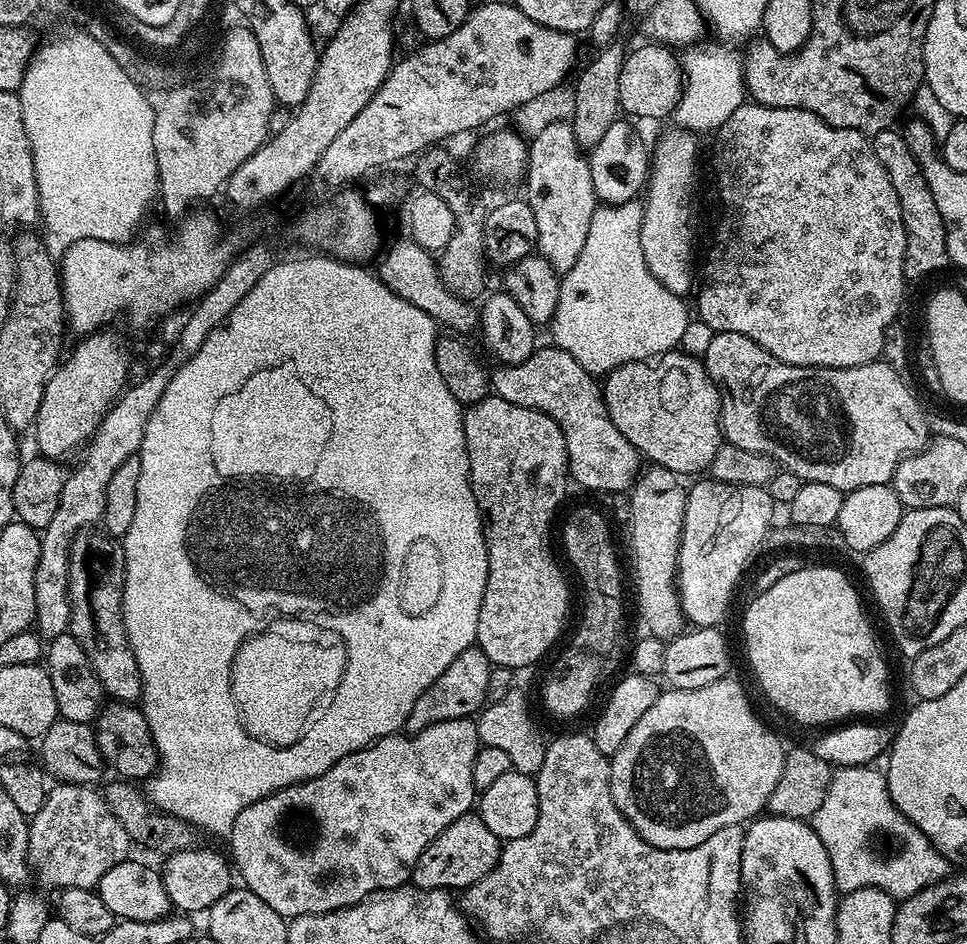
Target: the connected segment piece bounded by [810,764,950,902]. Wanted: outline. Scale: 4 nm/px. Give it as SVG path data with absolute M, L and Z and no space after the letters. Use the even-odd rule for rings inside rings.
M863 764L862 766L850 766L849 768L836 768L832 774L832 780L828 783L826 798L822 798L822 806L810 818L813 830L822 838L822 846L826 846L826 854L830 854L830 866L836 879L837 893L853 892L863 888L875 888L877 893L893 896L896 902L908 900L914 894L931 884L937 884L939 880L945 880L950 875L950 865L947 858L930 843L928 836L922 834L906 817L894 806L888 789L888 778L883 771L876 766ZM879 832L885 832L888 836L896 836L900 845L893 856L885 860L879 860L872 853L872 839Z

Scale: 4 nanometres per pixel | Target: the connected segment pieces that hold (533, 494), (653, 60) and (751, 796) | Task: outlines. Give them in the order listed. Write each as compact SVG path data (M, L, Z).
M495 394L465 407L463 414L468 481L480 507L488 547L486 594L482 610L478 610L476 644L497 668L528 668L555 646L568 620L568 584L552 553L552 519L570 485L566 438L552 416L536 408L514 406L514 402L506 402L506 398Z
M655 42L647 43L633 52L631 49L622 62L622 78L618 78L620 107L632 118L641 116L644 120L664 120L668 116L669 119L684 93L682 60L671 47Z
M725 678L718 682L710 682L710 686L698 686L698 690L664 690L657 695L654 706L638 718L634 724L634 730L626 734L626 742L618 746L618 750L610 758L610 790L614 794L616 805L628 821L634 826L634 830L648 844L653 844L659 848L669 848L670 850L686 850L698 846L698 842L706 842L710 834L718 834L722 826L743 825L753 818L759 817L768 807L770 794L774 794L774 786L778 786L778 778L782 778L782 766L786 748L780 745L780 740L756 717L756 712L752 709L752 704L748 701L748 696L744 693L744 688L733 678Z

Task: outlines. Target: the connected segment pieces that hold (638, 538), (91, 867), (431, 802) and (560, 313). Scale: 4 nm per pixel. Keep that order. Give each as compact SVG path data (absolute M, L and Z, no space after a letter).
M648 466L636 478L630 492L630 518L626 521L628 536L632 539L632 568L636 571L636 604L640 607L640 616L649 633L661 638L671 638L685 631L684 611L680 609L680 593L676 587L676 563L682 542L682 526L686 514L688 488L685 481L676 473Z
M56 782L48 789L42 810L30 818L28 862L44 884L55 890L95 889L110 866L129 859L130 841L122 822L109 810L103 795L86 784Z
M454 718L450 722L434 722L434 726L426 726L426 730L413 732L411 734L397 734L395 736L382 736L372 744L367 744L362 750L346 754L326 774L318 774L318 778L307 780L294 786L286 786L242 810L232 827L230 843L232 843L231 863L235 871L242 879L243 887L248 888L266 906L278 910L278 914L285 918L293 916L305 916L306 914L326 914L334 910L342 910L362 902L370 894L390 890L391 888L405 887L411 881L412 871L422 858L422 850L450 826L458 818L462 818L467 812L473 811L474 805L478 800L478 789L474 786L474 758L481 748L480 735L476 729L475 719L472 718Z
M639 199L630 200L625 204L605 204L597 207L594 218L590 218L590 234L586 234L586 246L582 246L582 254L578 254L578 262L574 262L574 266L569 272L563 273L560 281L560 301L556 307L556 315L550 321L550 329L552 328L551 343L555 347L566 350L566 354L570 354L570 358L574 358L578 362L578 366L582 366L590 375L597 378L607 376L609 372L623 364L629 364L635 360L650 360L663 356L665 352L673 351L679 345L676 343L688 332L689 305L687 308L681 297L675 296L670 290L666 290L666 286L662 286L662 282L658 282L658 278L654 278L654 274L646 262L646 254L642 252L643 221L644 206Z

